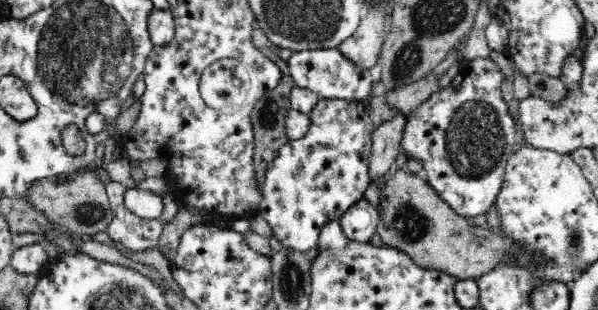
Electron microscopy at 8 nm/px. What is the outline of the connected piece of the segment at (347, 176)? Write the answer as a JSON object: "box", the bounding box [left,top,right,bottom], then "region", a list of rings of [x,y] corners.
{"box":[259,99,375,252],"region":[[[320,99],[318,104],[313,107],[310,112],[310,127],[308,134],[303,138],[297,140],[289,140],[283,147],[277,151],[277,156],[273,159],[271,167],[265,173],[265,180],[262,184],[262,200],[260,202],[259,212],[261,216],[269,223],[269,226],[273,228],[272,237],[276,238],[282,246],[290,248],[297,252],[307,252],[318,244],[318,237],[320,236],[321,230],[324,228],[327,221],[339,220],[343,216],[344,212],[348,211],[350,206],[353,206],[356,202],[363,199],[363,192],[367,190],[369,186],[369,157],[372,149],[372,132],[375,130],[375,123],[371,120],[370,114],[367,112],[365,102],[361,101],[349,101],[339,99]]]}

